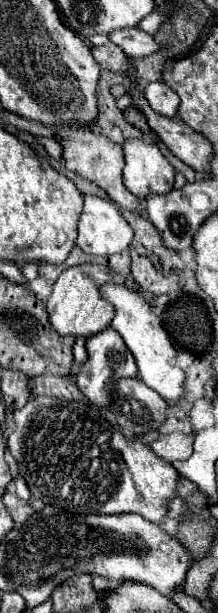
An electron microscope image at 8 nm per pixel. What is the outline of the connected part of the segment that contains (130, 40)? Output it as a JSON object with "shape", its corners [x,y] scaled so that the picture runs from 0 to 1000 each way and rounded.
{"shape":[[[642,44],[541,47],[541,51],[514,51],[495,60],[541,77],[569,77],[578,90],[606,90],[606,96],[670,93],[670,90],[688,90],[688,86],[706,86],[706,83],[734,80],[716,73],[706,60],[688,54],[670,54],[670,51],[651,51]]]}

